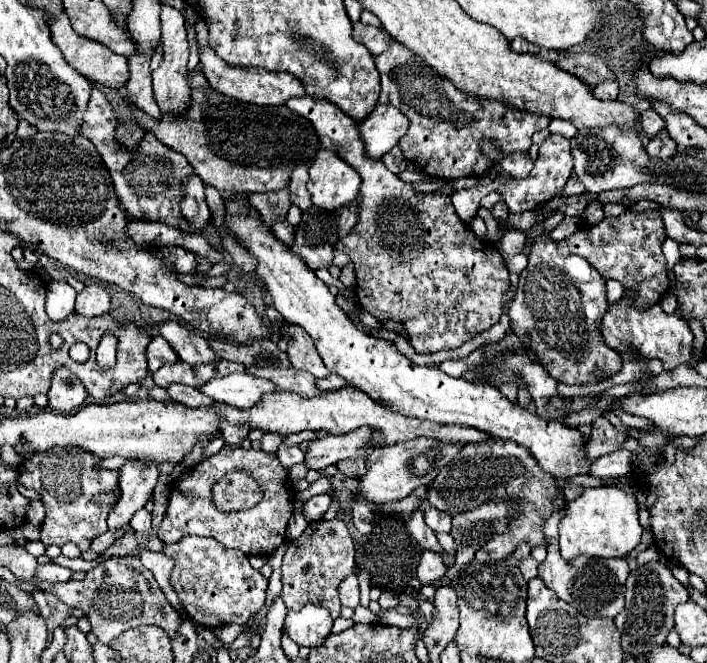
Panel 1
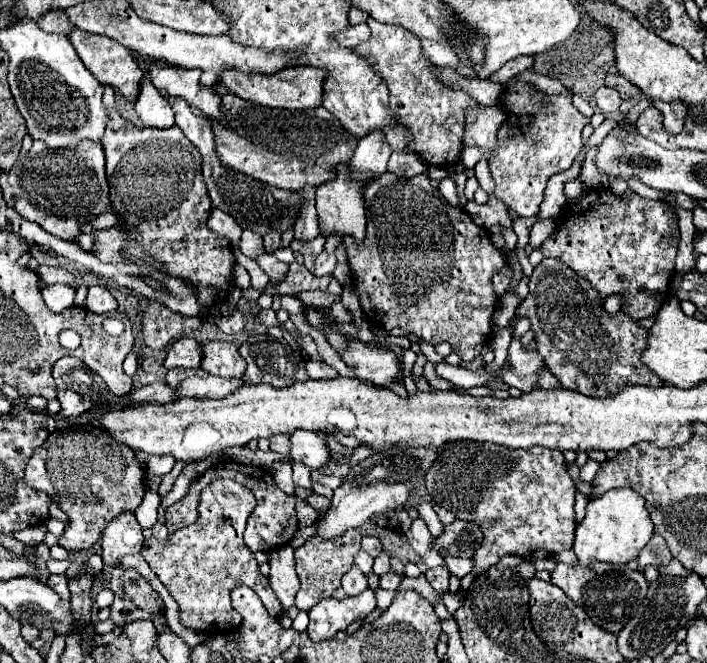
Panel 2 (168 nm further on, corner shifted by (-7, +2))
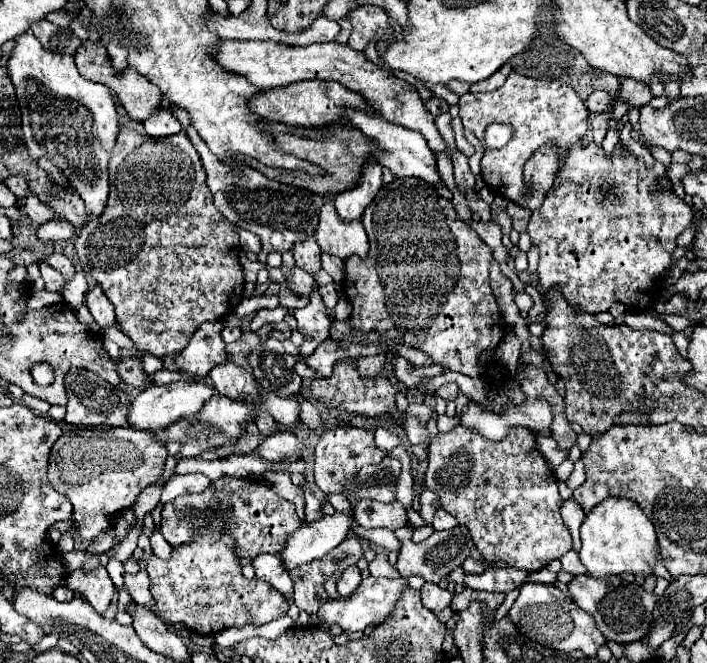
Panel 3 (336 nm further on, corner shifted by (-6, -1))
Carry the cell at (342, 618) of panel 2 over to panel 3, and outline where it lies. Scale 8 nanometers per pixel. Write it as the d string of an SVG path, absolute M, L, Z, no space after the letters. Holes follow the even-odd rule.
M367 577L367 579L361 581L361 585L357 587L357 591L351 597L327 601L321 607L319 617L323 621L327 621L329 625L339 623L343 627L343 631L365 631L365 627L379 625L379 623L383 623L393 613L395 603L397 603L397 599L401 599L405 587L407 587L407 579L377 579L377 577Z

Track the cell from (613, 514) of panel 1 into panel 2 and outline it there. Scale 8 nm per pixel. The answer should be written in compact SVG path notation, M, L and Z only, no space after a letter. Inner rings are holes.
M616 488L588 502L586 518L576 524L576 538L572 550L582 566L588 566L592 560L628 564L646 546L652 530L654 524L648 516L648 510L644 508L644 498L630 488Z

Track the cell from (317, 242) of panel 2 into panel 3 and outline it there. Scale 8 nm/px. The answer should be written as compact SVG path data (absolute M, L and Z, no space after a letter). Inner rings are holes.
M325 253L321 257L321 261L323 261L323 269L333 277L333 281L341 283L343 281L343 261L335 259L331 255L325 255Z

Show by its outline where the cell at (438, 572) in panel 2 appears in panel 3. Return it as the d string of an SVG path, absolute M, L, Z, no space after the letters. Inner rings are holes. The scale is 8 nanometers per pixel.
M425 583L423 589L421 589L421 601L433 613L439 613L441 609L449 607L451 599L453 599L453 595L447 589L441 589L435 583Z

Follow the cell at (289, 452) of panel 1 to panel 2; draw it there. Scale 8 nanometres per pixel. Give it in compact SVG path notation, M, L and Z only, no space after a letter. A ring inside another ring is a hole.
M272 436L270 450L280 452L282 456L290 456L290 438L288 436Z

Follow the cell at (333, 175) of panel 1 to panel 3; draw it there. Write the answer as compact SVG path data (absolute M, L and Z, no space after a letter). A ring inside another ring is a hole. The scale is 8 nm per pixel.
M333 203L323 205L315 239L323 253L335 255L339 259L347 259L349 255L359 255L361 259L365 259L365 255L369 253L369 241L363 223L361 221L341 223Z

